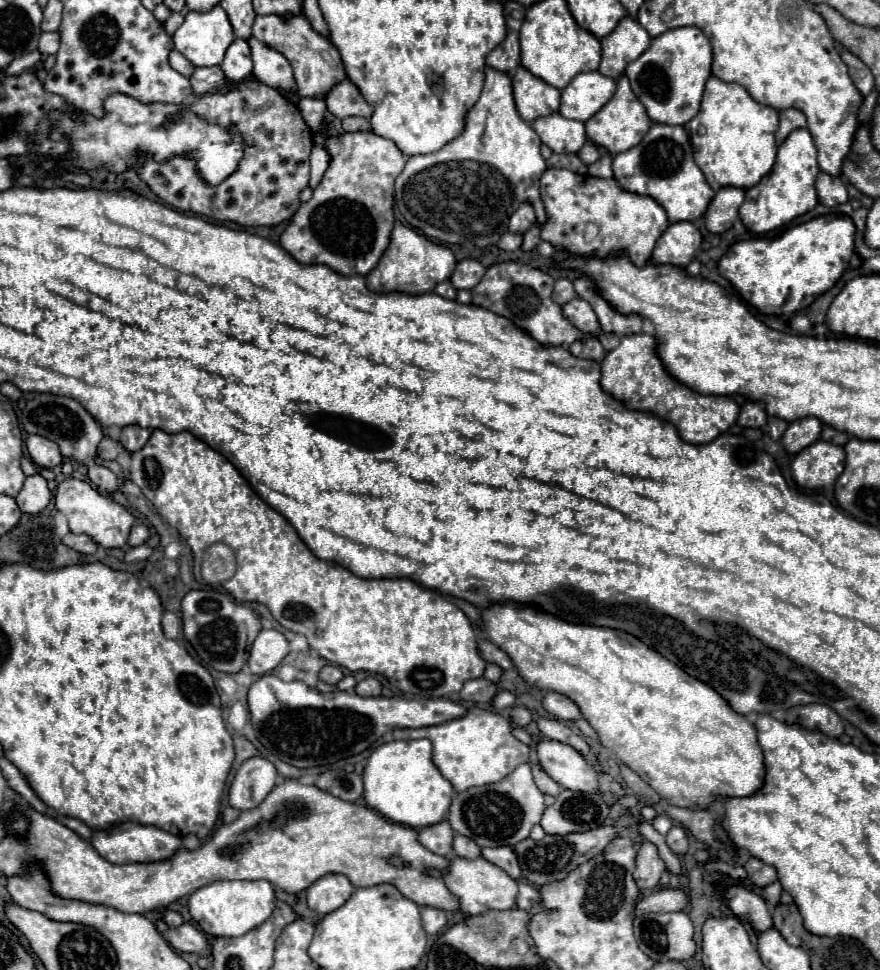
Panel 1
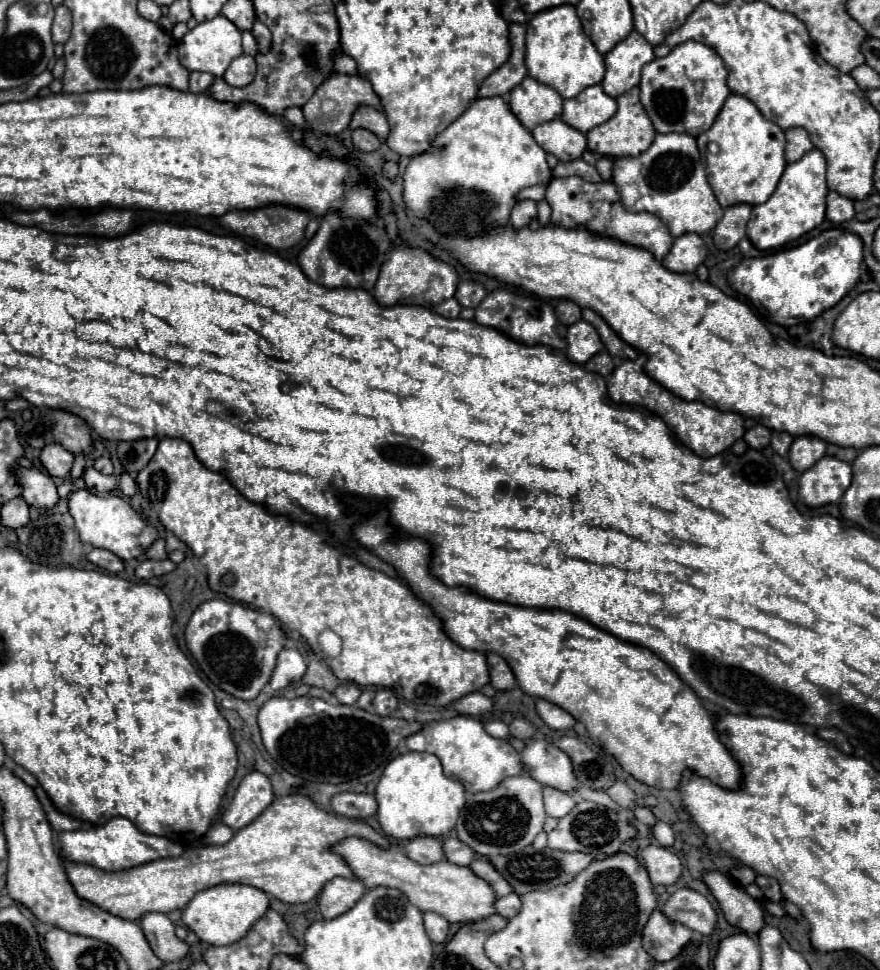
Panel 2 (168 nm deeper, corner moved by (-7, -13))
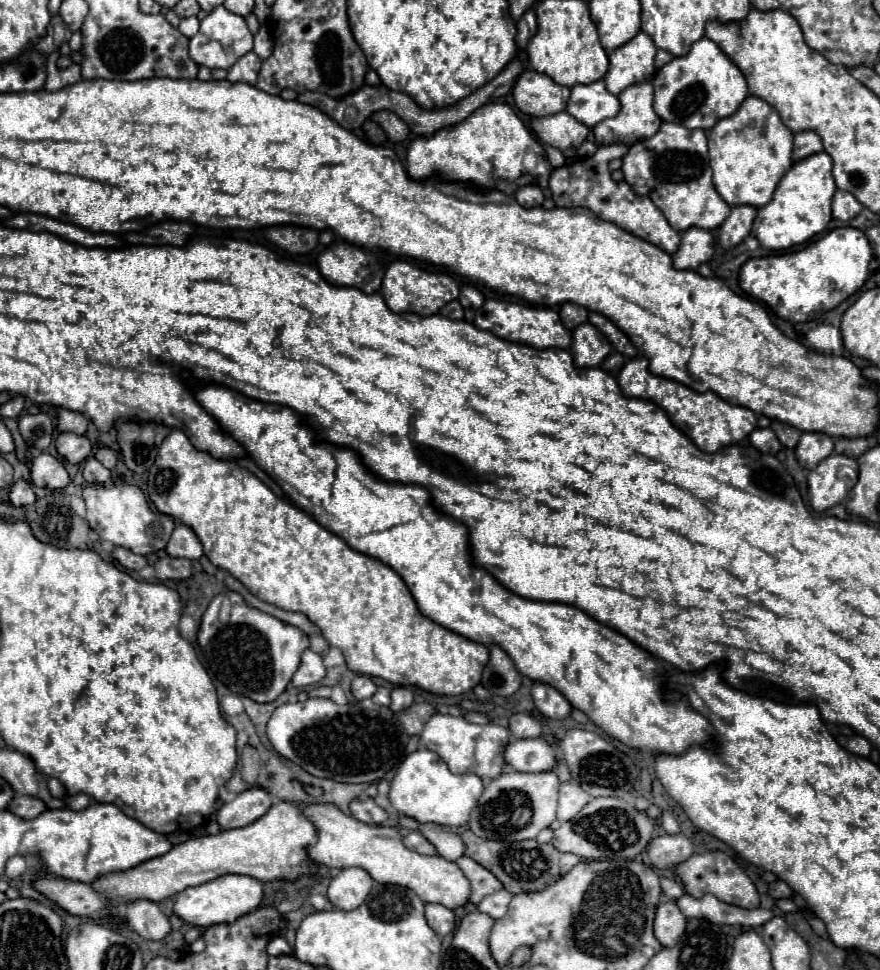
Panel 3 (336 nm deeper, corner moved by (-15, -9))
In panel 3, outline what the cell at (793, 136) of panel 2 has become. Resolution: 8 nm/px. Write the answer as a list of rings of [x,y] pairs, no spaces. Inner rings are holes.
[[[801,131],[801,133],[795,133],[793,161],[801,161],[801,159],[805,159],[807,155],[819,153],[821,149],[823,149],[823,145],[821,145],[821,139],[819,139],[817,133],[813,133],[813,131]]]

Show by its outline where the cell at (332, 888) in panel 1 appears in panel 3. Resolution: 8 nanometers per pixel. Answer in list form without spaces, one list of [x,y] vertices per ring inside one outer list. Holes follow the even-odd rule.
[[[349,867],[349,869],[341,869],[339,875],[331,881],[327,897],[335,909],[351,911],[359,907],[363,899],[367,899],[371,887],[373,887],[373,879],[369,877],[367,871],[363,871],[361,867]]]

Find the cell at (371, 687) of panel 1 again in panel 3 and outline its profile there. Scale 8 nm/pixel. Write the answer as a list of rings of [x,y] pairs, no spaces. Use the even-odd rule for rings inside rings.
[[[395,687],[395,689],[391,691],[391,705],[389,705],[391,711],[399,713],[399,711],[407,709],[411,703],[413,703],[413,693],[411,693],[409,689],[405,689],[405,687]]]

